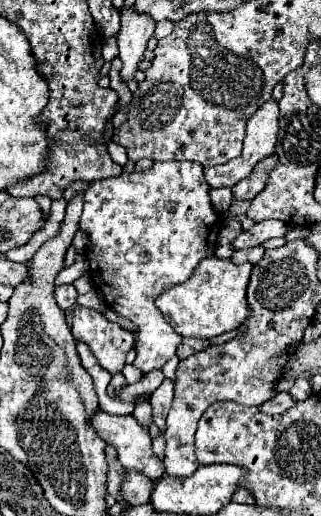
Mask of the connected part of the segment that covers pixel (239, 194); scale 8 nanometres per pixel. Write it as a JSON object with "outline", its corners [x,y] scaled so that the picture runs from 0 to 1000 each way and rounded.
{"outline":[[[835,302],[829,310],[816,310],[810,318],[798,318],[798,326],[779,333],[779,341],[766,341],[760,349],[748,349],[748,357],[735,357],[723,364],[729,388],[735,391],[741,388],[791,388],[816,372],[816,364],[829,357],[829,341],[854,326],[854,318],[860,318],[860,302]]]}

